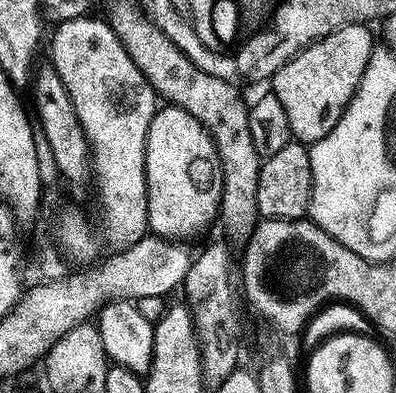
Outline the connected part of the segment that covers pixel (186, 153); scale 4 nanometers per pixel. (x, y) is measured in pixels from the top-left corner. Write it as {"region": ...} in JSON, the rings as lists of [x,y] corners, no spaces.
{"region":[[[161,106],[150,121],[144,184],[148,187],[148,230],[153,236],[183,241],[217,216],[223,189],[218,153],[206,128],[180,107]]]}

